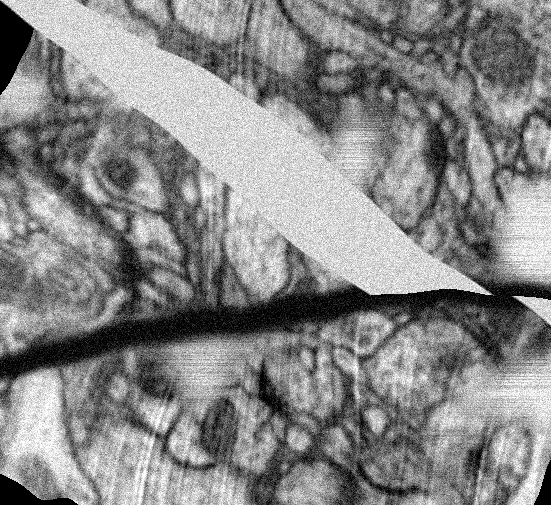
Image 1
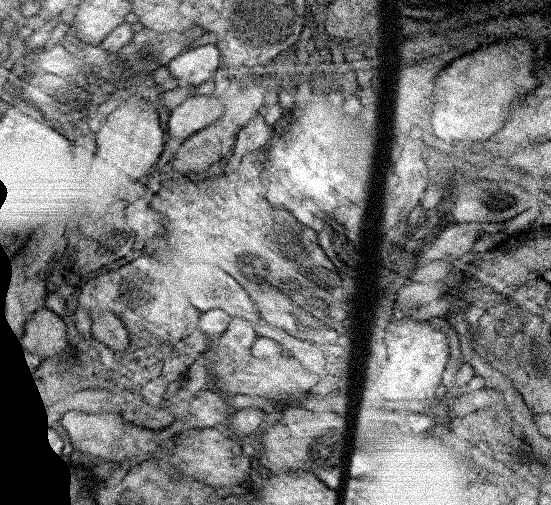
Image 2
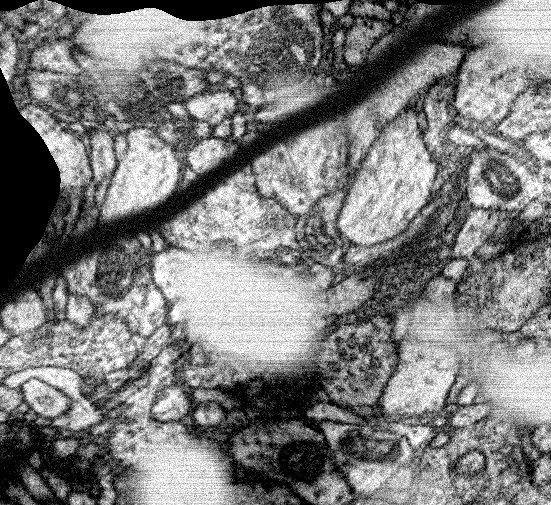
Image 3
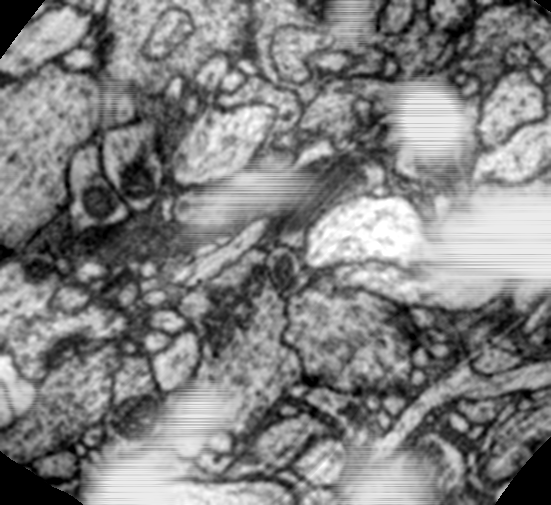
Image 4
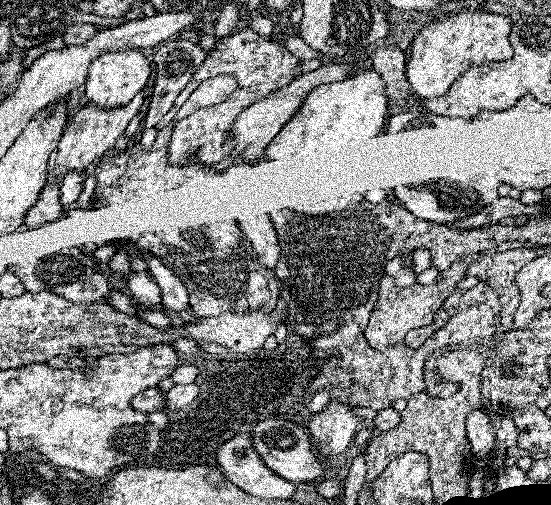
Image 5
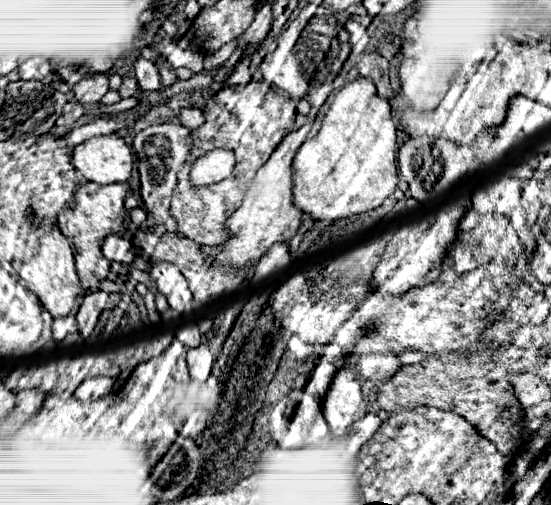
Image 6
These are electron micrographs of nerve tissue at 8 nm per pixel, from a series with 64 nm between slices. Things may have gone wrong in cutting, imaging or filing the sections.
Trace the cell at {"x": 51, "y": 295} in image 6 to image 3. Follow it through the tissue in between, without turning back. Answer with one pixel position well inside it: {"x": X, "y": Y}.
{"x": 148, "y": 178}

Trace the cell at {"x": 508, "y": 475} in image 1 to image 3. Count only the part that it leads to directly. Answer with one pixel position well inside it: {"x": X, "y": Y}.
{"x": 0, "y": 336}

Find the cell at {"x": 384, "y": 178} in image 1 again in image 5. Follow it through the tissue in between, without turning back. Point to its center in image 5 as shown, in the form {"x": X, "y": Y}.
{"x": 264, "y": 66}

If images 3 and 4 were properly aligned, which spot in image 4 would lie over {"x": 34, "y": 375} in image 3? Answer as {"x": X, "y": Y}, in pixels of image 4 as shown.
{"x": 10, "y": 423}

